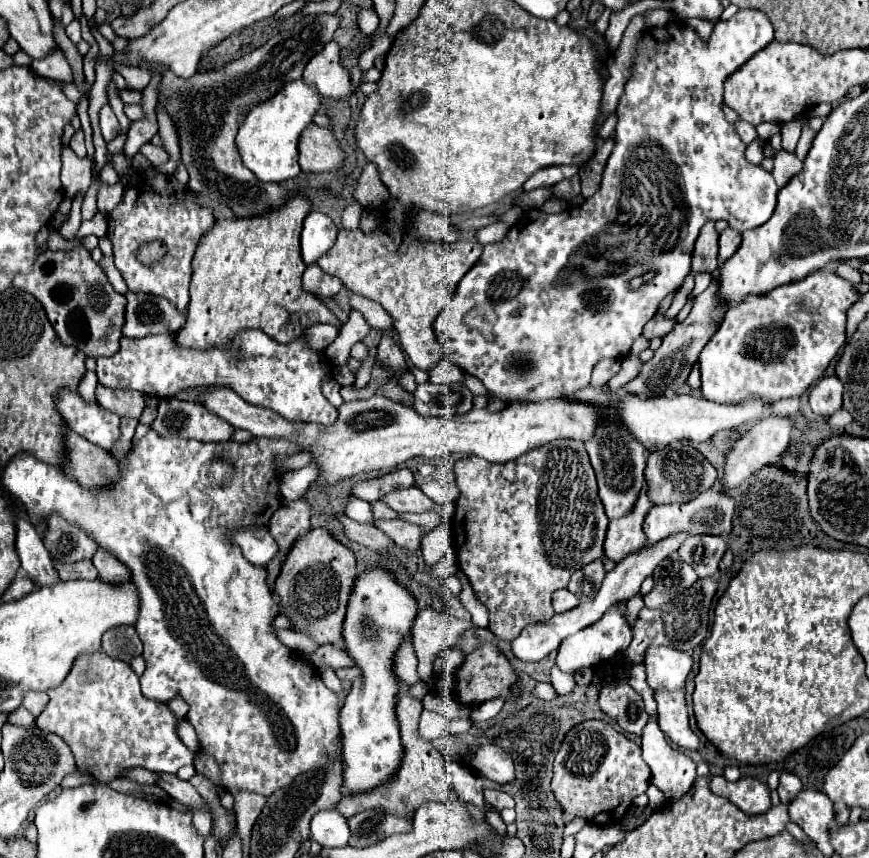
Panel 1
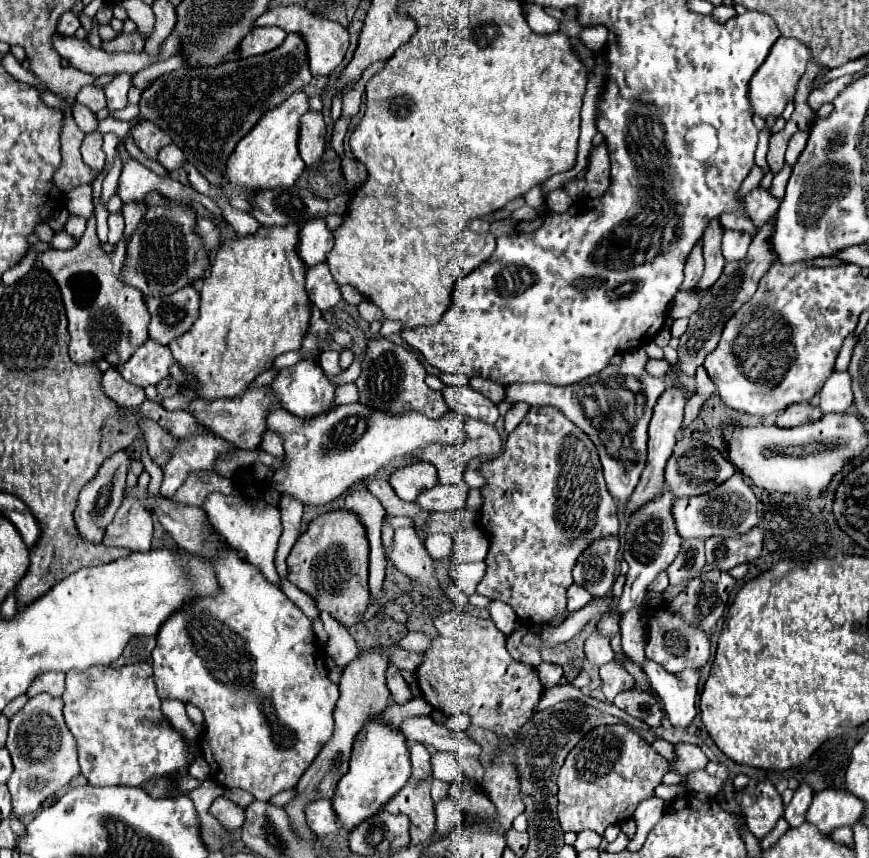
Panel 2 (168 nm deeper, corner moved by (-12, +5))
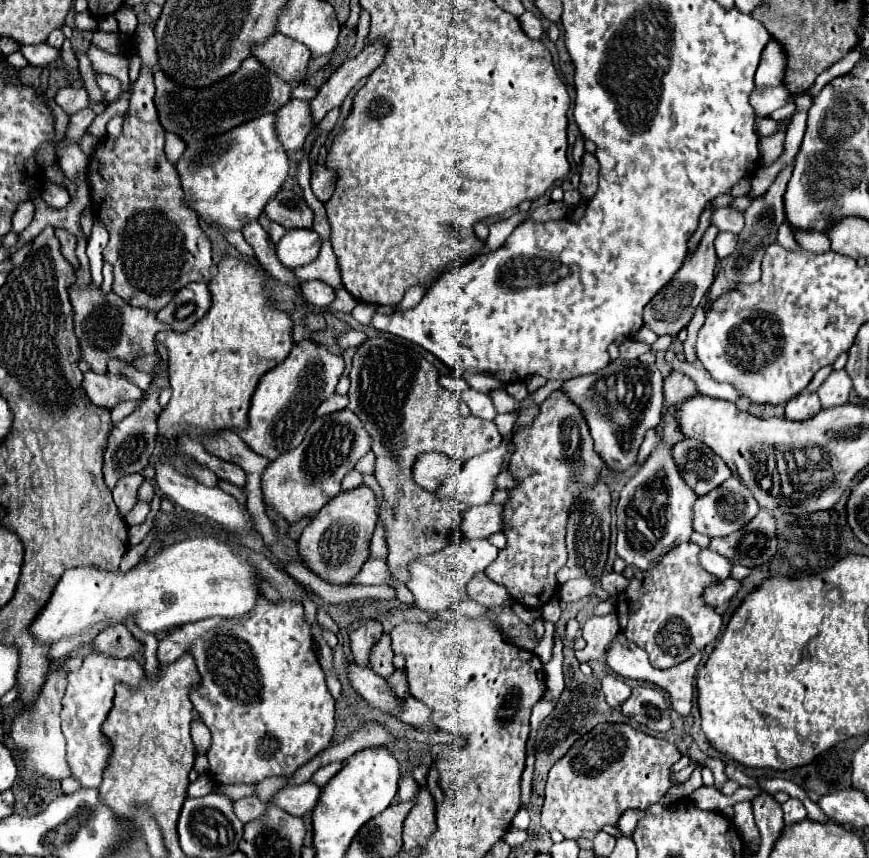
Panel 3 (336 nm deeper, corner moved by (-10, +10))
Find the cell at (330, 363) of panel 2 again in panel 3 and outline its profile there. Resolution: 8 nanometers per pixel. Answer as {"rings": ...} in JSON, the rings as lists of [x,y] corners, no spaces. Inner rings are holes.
{"rings":[[[348,330],[344,334],[338,336],[338,346],[344,350],[346,346],[360,346],[364,342],[366,334],[364,332],[356,332],[356,330]]]}

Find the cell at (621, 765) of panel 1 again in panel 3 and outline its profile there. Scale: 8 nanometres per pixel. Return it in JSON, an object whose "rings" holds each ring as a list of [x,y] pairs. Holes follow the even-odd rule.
{"rings":[[[598,724],[594,730],[584,734],[574,742],[574,746],[562,756],[548,772],[546,796],[542,806],[542,828],[548,832],[558,830],[564,838],[588,838],[594,840],[604,824],[616,824],[628,808],[646,810],[648,806],[660,802],[670,782],[670,766],[680,760],[680,752],[674,744],[664,738],[648,736],[640,730],[634,730],[630,724]]]}

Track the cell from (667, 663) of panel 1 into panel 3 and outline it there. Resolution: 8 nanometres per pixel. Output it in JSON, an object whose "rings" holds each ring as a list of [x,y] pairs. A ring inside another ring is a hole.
{"rings":[[[684,542],[672,548],[654,568],[642,572],[636,566],[626,566],[624,576],[630,578],[628,588],[618,596],[618,616],[628,616],[622,634],[644,648],[652,666],[672,668],[696,652],[702,652],[716,640],[722,618],[702,600],[702,588],[716,578],[700,568],[700,548],[694,542]]]}

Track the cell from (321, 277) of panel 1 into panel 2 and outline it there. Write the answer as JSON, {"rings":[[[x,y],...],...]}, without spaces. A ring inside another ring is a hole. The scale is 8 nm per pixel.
{"rings":[[[326,262],[308,268],[304,283],[306,283],[306,293],[310,301],[320,311],[332,309],[342,299],[340,287],[334,283]]]}

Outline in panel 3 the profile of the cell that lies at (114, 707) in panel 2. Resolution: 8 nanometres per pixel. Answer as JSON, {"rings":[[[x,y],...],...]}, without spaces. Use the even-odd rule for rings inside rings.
{"rings":[[[92,652],[84,658],[82,668],[70,672],[66,680],[68,684],[66,684],[66,694],[62,698],[60,718],[62,718],[62,732],[68,744],[68,764],[72,768],[72,776],[80,780],[82,788],[98,788],[102,782],[102,774],[108,768],[112,756],[112,742],[102,732],[102,724],[112,708],[114,686],[126,684],[132,690],[140,688],[144,680],[144,668],[134,658],[118,660],[106,654]]]}

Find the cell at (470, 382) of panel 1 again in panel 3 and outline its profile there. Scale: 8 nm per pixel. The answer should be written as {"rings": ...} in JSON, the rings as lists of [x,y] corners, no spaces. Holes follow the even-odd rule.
{"rings":[[[612,360],[596,374],[566,380],[560,392],[572,396],[580,406],[594,438],[594,450],[615,471],[625,471],[636,464],[646,430],[662,420],[662,374],[654,364],[642,364],[640,360]]]}

